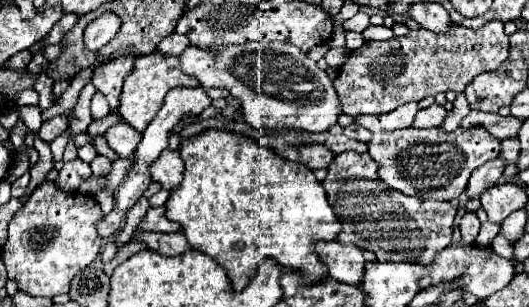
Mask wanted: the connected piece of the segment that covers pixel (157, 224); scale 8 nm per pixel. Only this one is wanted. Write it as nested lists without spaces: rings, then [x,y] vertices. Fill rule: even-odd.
[[[149,208],[149,212],[145,214],[145,218],[139,222],[137,230],[139,232],[163,232],[163,234],[171,234],[171,232],[181,232],[181,224],[171,222],[165,216],[165,208]]]

